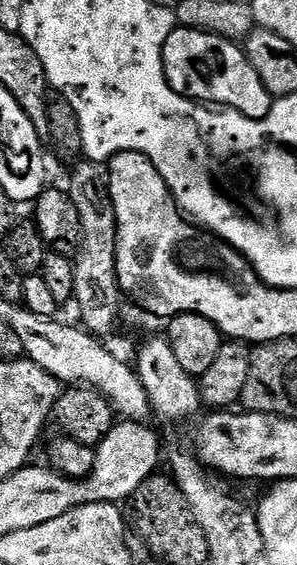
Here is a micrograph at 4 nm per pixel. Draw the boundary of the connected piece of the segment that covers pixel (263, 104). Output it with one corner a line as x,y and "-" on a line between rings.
178,25
161,46
161,55
165,75
176,94
202,104
236,110
239,114
260,116
271,112
275,99
267,92
263,80
259,80
259,72
251,68
249,57
236,41

